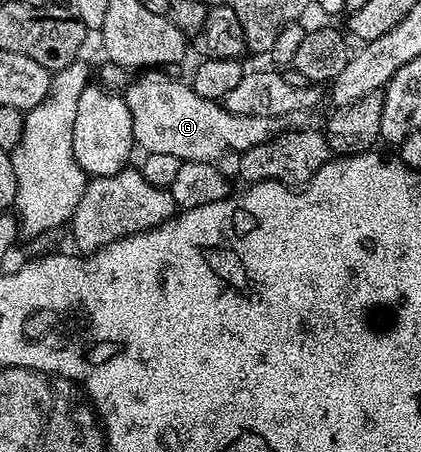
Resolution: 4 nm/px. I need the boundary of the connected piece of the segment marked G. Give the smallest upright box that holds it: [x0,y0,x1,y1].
[123,72,307,162]

